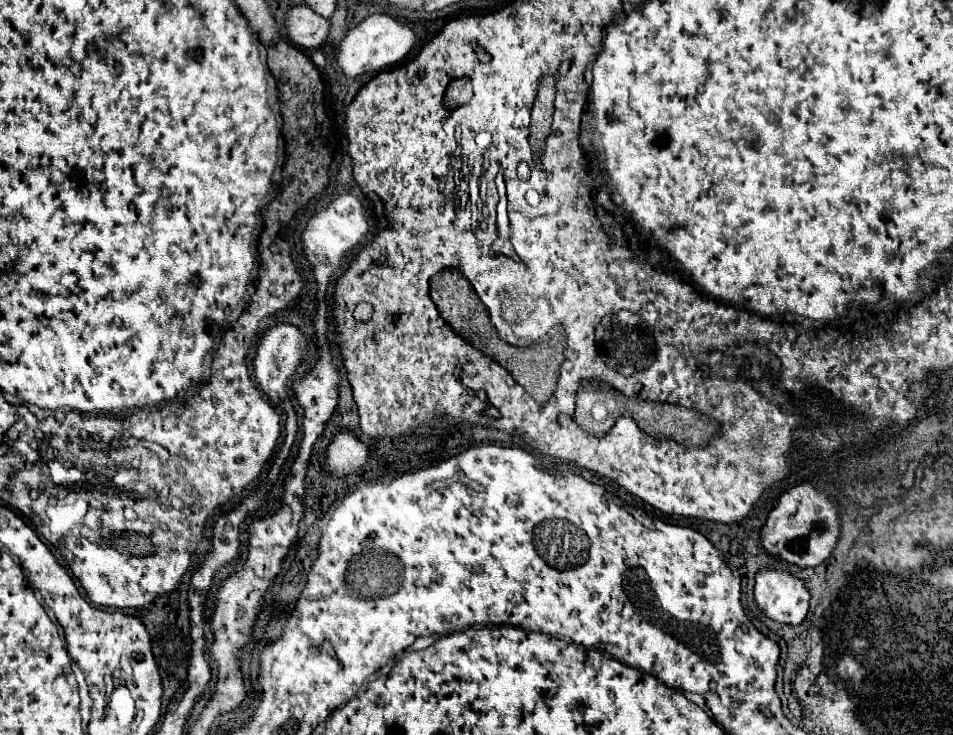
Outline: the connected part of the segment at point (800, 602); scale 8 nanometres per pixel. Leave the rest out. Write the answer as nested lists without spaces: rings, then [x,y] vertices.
[[[760,570],[754,586],[756,606],[774,622],[802,624],[808,614],[810,594],[806,584],[780,570]]]

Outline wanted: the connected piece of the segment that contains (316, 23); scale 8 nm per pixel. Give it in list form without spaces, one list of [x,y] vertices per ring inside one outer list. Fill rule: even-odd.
[[[292,6],[286,12],[284,26],[292,44],[300,48],[318,48],[328,36],[330,22],[308,6]]]

